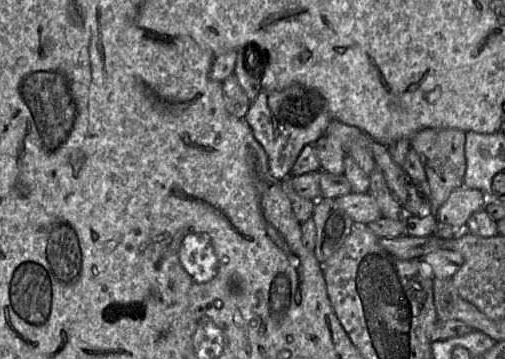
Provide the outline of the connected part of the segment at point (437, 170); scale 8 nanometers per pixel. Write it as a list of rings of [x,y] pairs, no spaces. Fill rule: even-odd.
[[[425,128],[411,138],[411,147],[420,156],[427,176],[430,213],[436,217],[439,208],[447,200],[451,192],[463,185],[466,171],[465,143],[466,132],[453,128]]]

